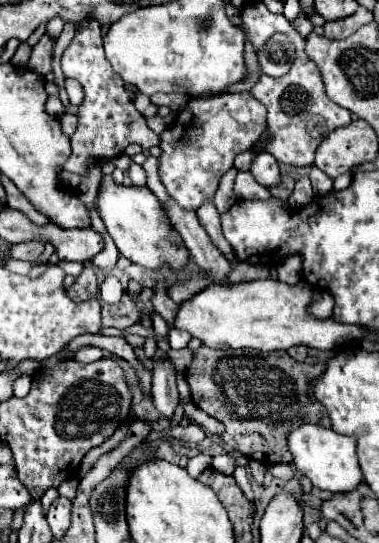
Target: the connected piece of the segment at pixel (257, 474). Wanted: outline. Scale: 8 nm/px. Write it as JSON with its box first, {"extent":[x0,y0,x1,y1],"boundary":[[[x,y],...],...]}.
{"extent":[248,459,267,485],"boundary":[[[250,459],[248,462],[248,471],[253,476],[257,484],[263,485],[265,473],[267,472],[267,466],[264,463]]]}

